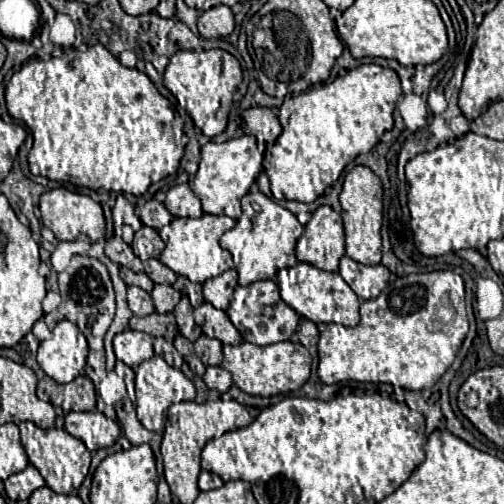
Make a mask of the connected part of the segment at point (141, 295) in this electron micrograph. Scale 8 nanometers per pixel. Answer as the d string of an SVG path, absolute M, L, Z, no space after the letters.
M141 287L127 289L127 303L129 303L129 309L133 311L133 315L137 315L137 317L145 317L155 311L151 295L147 291L143 291Z

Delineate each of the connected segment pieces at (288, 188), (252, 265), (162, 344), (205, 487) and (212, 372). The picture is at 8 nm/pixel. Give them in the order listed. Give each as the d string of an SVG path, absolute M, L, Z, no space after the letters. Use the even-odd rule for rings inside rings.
M361 65L357 69L351 69L345 77L337 77L333 83L329 85L323 85L323 87L314 88L307 93L301 93L301 95L289 95L285 97L283 105L279 107L279 121L281 121L281 127L283 127L283 133L279 135L279 139L275 141L275 147L271 151L273 159L269 161L269 167L267 167L267 175L269 175L269 181L271 181L271 191L273 191L273 197L275 199L293 199L293 201L303 201L303 203L311 203L315 201L331 183L335 183L339 179L339 175L343 173L343 169L361 153L367 153L371 151L377 143L379 143L379 137L387 131L387 129L393 129L394 118L393 113L395 111L395 101L397 97L401 95L401 83L399 83L399 77L393 69L383 69L379 65Z
M261 191L245 195L241 205L243 215L237 219L237 225L231 231L223 233L221 239L221 247L233 255L238 285L245 287L261 279L273 279L281 267L295 267L295 243L303 235L303 225L297 221L297 217L289 209L271 201ZM251 203L257 203L259 211L255 211Z
M157 337L157 339L155 339L155 353L161 355L169 365L173 365L173 355L171 355L171 351L173 351L173 347L171 347L163 337Z
M201 471L201 475L199 475L199 489L201 491L211 491L211 489L217 489L221 485L223 485L223 481L219 475L209 473L209 471Z
M207 367L207 373L203 375L203 381L209 389L217 389L221 393L229 391L231 387L231 373L223 367Z

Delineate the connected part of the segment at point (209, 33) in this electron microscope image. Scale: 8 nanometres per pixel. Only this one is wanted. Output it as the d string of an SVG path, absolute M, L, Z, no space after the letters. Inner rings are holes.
M217 5L211 7L207 11L201 13L199 17L199 33L205 39L213 39L213 37L227 37L229 33L233 33L235 21L233 21L233 13L227 5Z

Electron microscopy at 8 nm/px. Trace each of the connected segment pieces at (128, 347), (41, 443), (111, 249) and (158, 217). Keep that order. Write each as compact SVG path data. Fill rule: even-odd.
M121 331L113 339L113 347L117 359L129 365L131 369L137 369L137 365L153 357L153 337L141 331Z
M23 421L21 425L21 443L27 451L27 457L31 465L43 475L47 487L51 487L55 493L75 493L83 479L87 477L91 453L87 451L85 443L73 435L69 435L65 429L41 429L31 421Z
M111 237L111 239L105 243L105 255L107 255L113 263L117 263L117 265L121 265L121 267L129 267L129 269L135 271L135 273L141 273L141 271L143 271L141 259L133 253L131 245L127 245L127 243L125 243L123 239L119 239L119 237Z
M149 199L141 209L139 209L139 217L141 221L147 225L147 227L153 227L153 229L161 229L165 227L173 215L165 209L165 205L157 199Z

